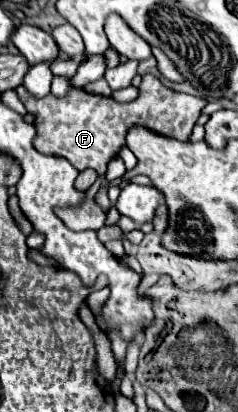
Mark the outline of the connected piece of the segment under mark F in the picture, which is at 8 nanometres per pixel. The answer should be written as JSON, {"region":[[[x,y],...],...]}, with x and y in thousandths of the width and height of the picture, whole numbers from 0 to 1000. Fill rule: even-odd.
{"region":[[[639,180],[597,184],[597,199],[580,209],[580,238],[538,252],[496,252],[471,238],[378,228],[361,218],[303,218],[261,238],[227,228],[193,228],[185,238],[143,238],[101,209],[67,214],[67,223],[109,267],[151,286],[143,291],[151,364],[202,379],[277,383],[328,417],[387,408],[420,427],[445,422],[454,393],[496,379],[513,354],[529,354],[529,325],[546,320],[546,311],[605,306],[639,320],[664,320],[672,330],[790,345],[807,311],[840,286],[849,262],[874,252],[857,238],[756,228],[697,214]]]}

